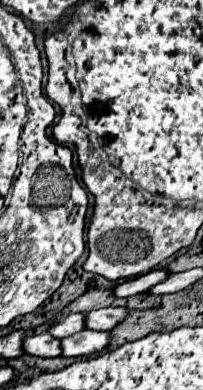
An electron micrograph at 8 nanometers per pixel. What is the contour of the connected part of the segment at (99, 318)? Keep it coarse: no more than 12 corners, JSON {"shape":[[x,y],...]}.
{"shape":[[107,307],[85,313],[85,329],[111,331],[127,309]]}

